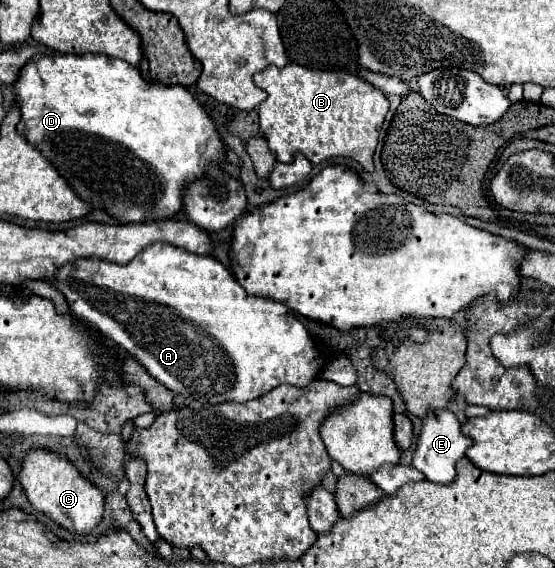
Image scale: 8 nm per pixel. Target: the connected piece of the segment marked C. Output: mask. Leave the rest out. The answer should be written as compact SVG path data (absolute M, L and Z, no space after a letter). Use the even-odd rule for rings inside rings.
M26 451L20 469L20 483L28 495L28 501L38 511L60 523L64 529L70 529L72 533L92 531L104 513L104 493L58 451Z

